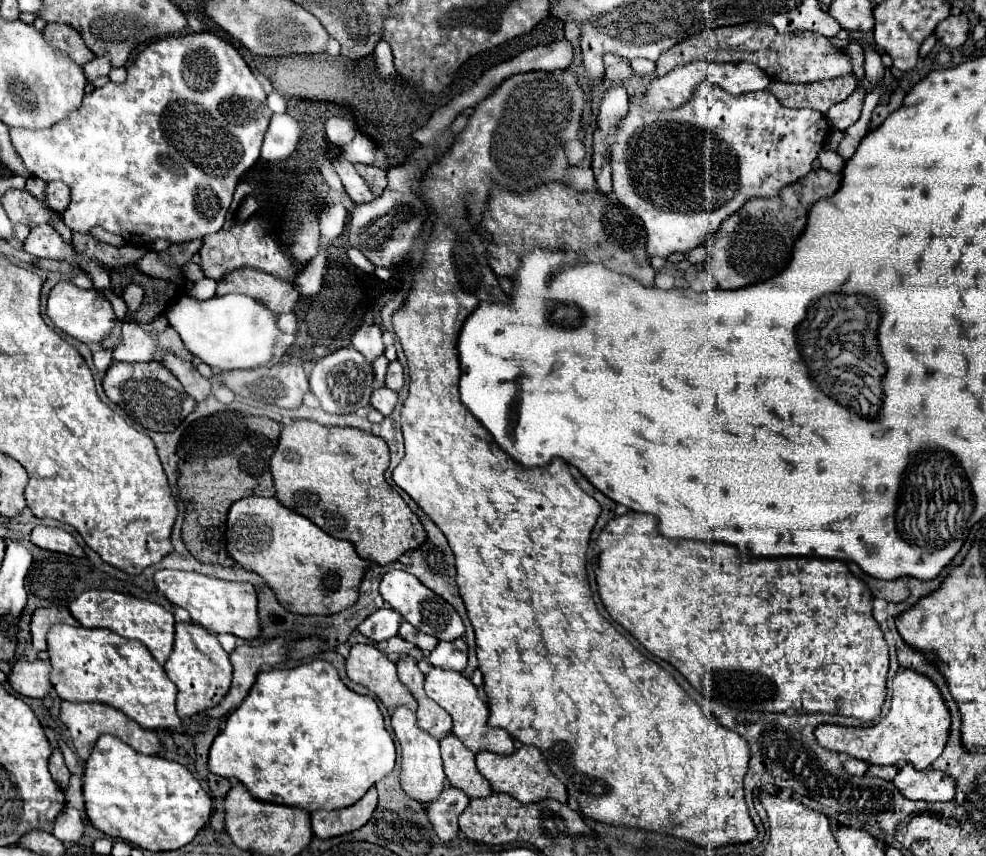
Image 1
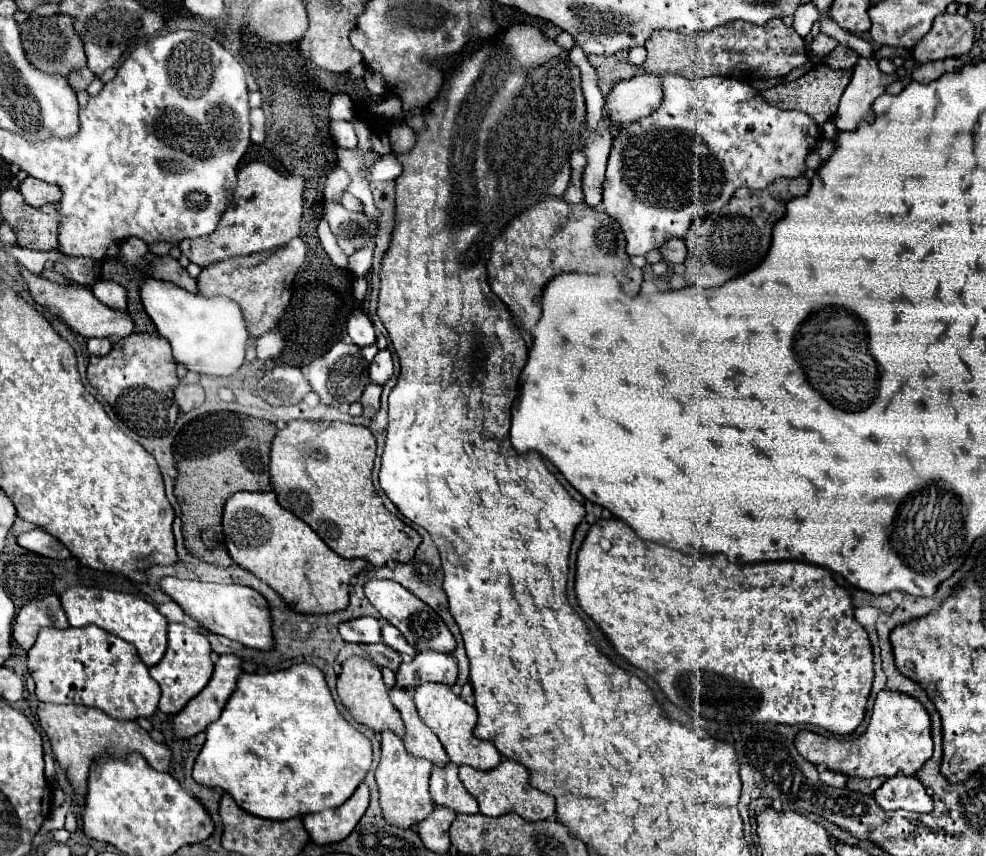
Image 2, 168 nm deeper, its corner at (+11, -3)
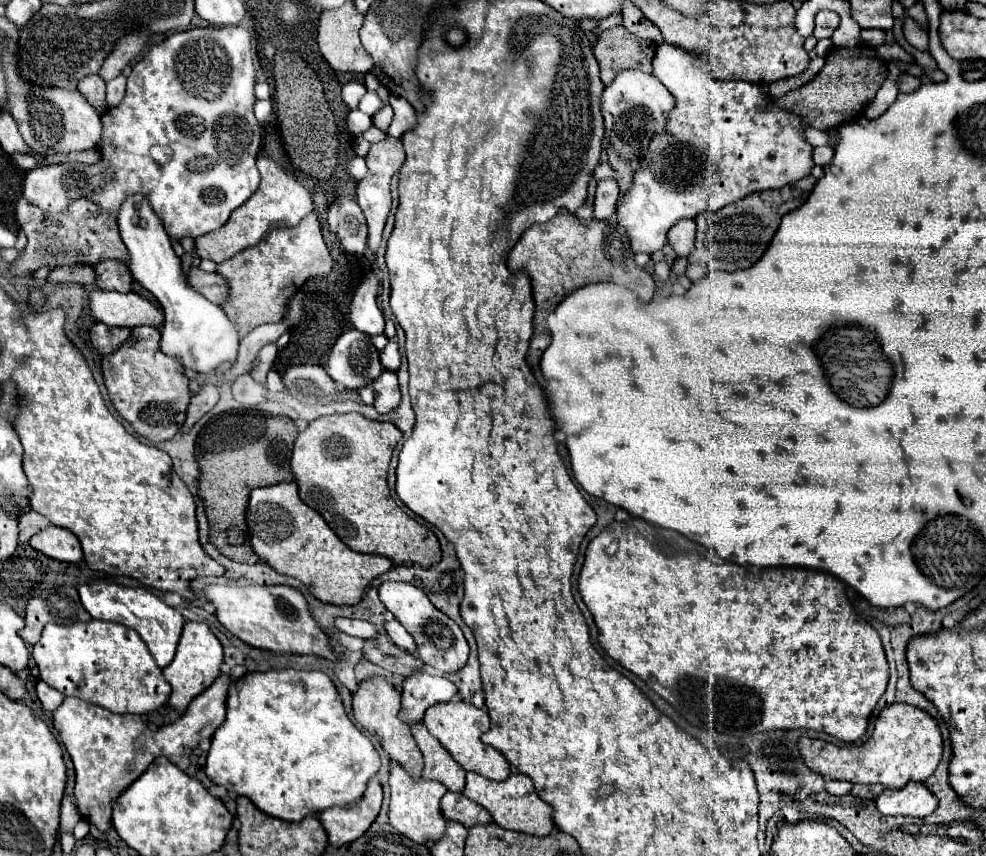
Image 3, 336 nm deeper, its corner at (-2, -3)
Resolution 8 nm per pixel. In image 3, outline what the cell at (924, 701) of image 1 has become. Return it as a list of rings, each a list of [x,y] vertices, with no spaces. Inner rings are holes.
[[[893,703],[879,713],[873,735],[863,745],[837,747],[827,741],[799,737],[797,747],[805,765],[823,777],[863,785],[879,783],[887,789],[903,789],[909,781],[923,783],[933,775],[943,753],[943,741],[935,719],[927,717],[921,709],[911,709],[909,705],[899,703]]]

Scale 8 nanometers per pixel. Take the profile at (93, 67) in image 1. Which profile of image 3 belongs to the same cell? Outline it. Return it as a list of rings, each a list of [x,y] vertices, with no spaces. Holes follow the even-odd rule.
[[[89,75],[87,79],[79,81],[77,91],[91,103],[91,107],[97,109],[97,113],[103,113],[107,109],[107,103],[105,103],[105,81],[99,75]]]

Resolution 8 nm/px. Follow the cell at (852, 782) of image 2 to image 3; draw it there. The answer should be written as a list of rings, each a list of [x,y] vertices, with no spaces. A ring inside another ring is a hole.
[[[853,785],[851,795],[863,797],[863,799],[875,799],[883,791],[881,785]]]

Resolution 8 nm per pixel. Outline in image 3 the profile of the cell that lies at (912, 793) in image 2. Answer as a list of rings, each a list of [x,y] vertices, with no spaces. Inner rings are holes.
[[[911,783],[903,789],[885,789],[877,799],[877,811],[883,815],[909,815],[909,817],[927,817],[937,809],[935,797],[923,783]]]

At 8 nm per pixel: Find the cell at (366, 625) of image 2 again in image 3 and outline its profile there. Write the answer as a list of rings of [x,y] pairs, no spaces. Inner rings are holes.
[[[337,617],[335,621],[335,627],[347,635],[353,635],[353,637],[361,637],[361,639],[369,639],[369,637],[375,637],[377,629],[373,623],[369,621],[359,621],[359,619],[345,619],[345,617]]]

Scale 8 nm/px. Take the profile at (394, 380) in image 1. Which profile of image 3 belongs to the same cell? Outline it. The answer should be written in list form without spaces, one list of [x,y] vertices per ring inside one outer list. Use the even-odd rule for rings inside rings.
[[[391,339],[387,343],[387,347],[381,351],[381,365],[385,369],[391,369],[391,371],[397,371],[399,365],[401,365],[401,355],[399,355],[399,347],[397,343]]]

